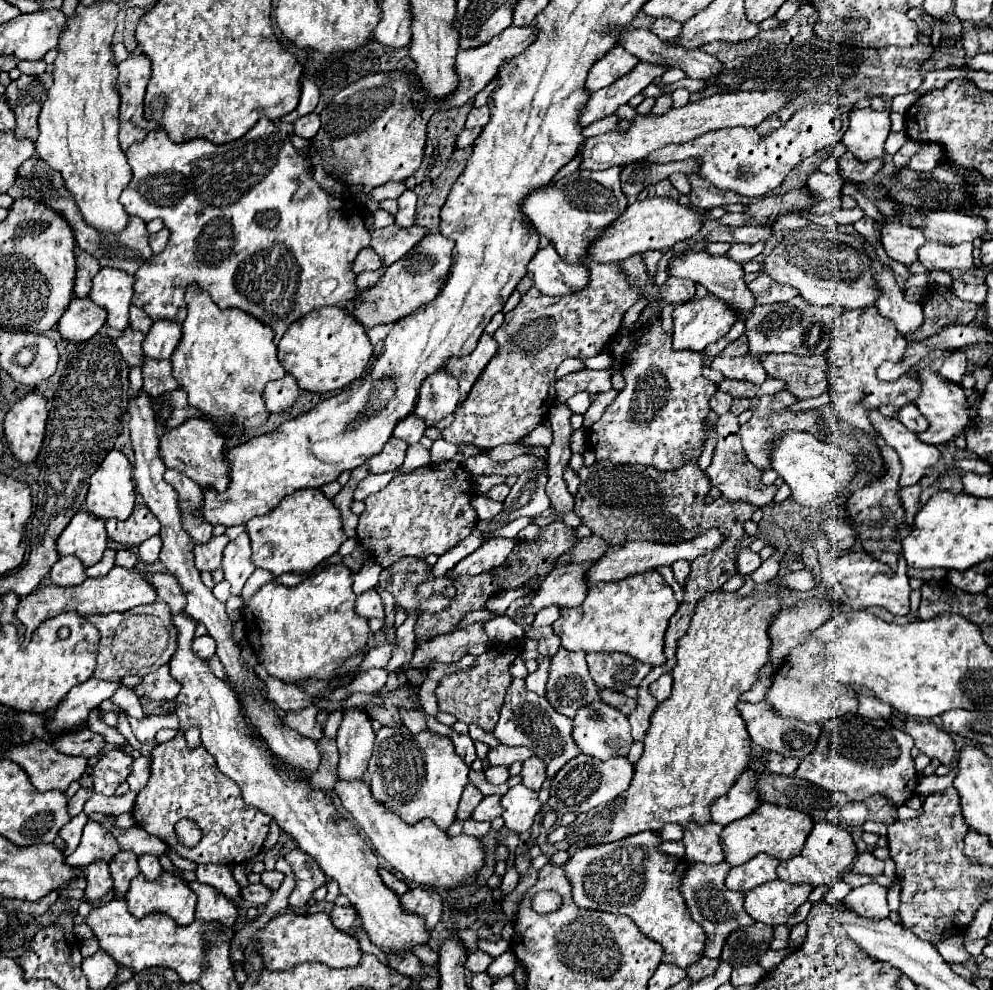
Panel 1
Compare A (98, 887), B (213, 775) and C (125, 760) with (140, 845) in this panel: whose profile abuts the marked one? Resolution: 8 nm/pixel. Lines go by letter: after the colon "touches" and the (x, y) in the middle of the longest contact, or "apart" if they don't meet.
A: apart
B: touches (154, 835)
C: apart

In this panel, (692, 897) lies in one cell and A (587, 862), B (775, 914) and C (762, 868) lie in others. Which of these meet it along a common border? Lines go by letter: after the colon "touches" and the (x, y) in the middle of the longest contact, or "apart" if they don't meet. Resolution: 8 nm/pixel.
A: touches (690, 914)
B: touches (746, 910)
C: touches (728, 888)

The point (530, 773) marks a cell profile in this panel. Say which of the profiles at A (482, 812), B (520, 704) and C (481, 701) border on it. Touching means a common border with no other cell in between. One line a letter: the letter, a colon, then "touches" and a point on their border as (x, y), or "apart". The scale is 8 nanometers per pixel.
A: apart
B: touches (545, 768)
C: apart

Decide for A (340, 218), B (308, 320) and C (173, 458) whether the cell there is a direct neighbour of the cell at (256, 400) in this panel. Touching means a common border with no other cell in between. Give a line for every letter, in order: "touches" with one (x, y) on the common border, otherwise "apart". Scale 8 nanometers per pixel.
A: touches (225, 308)
B: touches (279, 360)
C: touches (216, 427)

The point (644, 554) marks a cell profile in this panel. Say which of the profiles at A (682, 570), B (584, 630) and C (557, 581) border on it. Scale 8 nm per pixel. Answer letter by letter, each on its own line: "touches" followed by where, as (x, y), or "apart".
A: touches (680, 560)
B: touches (623, 578)
C: touches (586, 573)

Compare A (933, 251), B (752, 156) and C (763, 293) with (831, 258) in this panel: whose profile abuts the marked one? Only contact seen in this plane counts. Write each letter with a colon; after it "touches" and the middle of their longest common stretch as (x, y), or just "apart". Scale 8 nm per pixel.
A: apart
B: apart
C: touches (779, 283)

